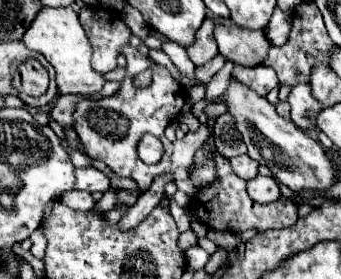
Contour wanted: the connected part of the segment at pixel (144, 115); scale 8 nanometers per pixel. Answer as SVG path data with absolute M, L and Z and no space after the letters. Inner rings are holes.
M126 43L120 51L126 57L126 77L118 89L118 93L98 99L98 101L80 101L74 111L74 131L78 133L86 153L94 159L104 161L114 173L120 177L132 177L138 185L138 191L124 191L120 189L116 193L116 207L130 207L142 191L150 187L150 183L158 177L170 171L170 157L172 157L172 143L164 137L164 127L174 121L184 103L186 103L186 91L182 85L170 75L170 71L158 63L154 63L148 55L142 55L138 49L134 49L130 43ZM144 69L152 69L152 85L146 89L136 89L132 85L132 77ZM144 133L156 135L164 143L164 157L158 165L146 165L138 159L136 145Z

